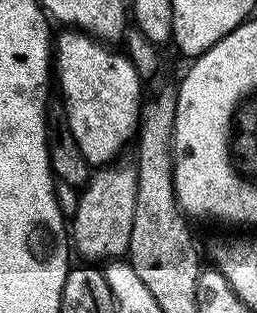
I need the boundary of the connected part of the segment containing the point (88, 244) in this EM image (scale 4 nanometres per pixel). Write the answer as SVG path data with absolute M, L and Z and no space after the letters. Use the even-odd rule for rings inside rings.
M104 165L93 170L92 178L79 192L76 212L70 215L70 243L84 261L116 261L127 256L130 229L134 226L134 199L138 193L136 168Z

